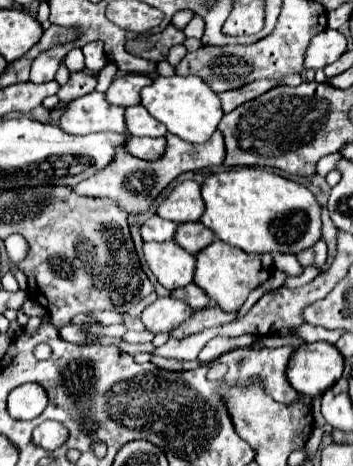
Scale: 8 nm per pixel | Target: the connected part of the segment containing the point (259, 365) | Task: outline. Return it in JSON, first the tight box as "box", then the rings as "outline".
{"box":[219,346,301,404],"outline":[[[293,346],[263,348],[263,350],[237,348],[219,356],[219,360],[223,360],[225,364],[229,362],[229,372],[225,374],[225,380],[247,382],[251,376],[261,376],[265,382],[265,390],[277,402],[291,404],[297,402],[301,396],[285,376],[293,350],[295,350]]]}

